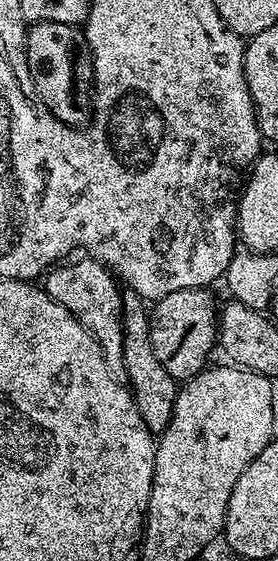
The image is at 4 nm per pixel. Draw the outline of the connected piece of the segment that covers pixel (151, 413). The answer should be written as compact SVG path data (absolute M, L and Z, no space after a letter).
M131 290L121 291L120 314L124 324L124 372L128 375L126 384L138 406L138 414L142 414L142 422L146 422L152 433L159 434L166 430L174 414L178 381L166 374L162 362L158 362L158 354L154 354L154 346L148 337L150 308L144 297Z

